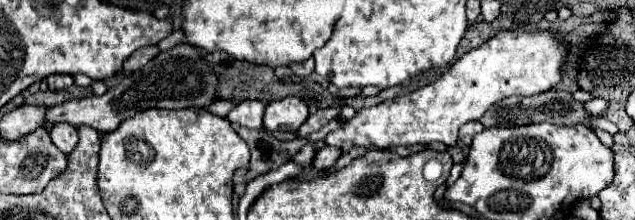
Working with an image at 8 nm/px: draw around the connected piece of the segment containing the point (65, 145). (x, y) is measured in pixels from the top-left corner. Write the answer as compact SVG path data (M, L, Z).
M59 122L53 126L51 130L51 140L55 142L55 146L69 154L75 146L77 146L77 128L71 126L71 124L65 124L65 122Z

